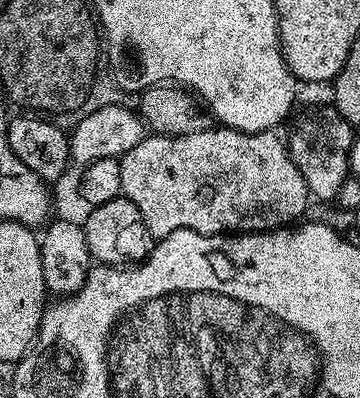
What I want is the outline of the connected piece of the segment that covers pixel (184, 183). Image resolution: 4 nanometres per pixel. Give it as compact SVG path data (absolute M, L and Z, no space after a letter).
M223 125L202 133L149 134L119 158L122 193L138 205L146 229L154 237L178 229L223 235L288 227L301 218L310 196L285 140L276 134L275 130L235 131Z

